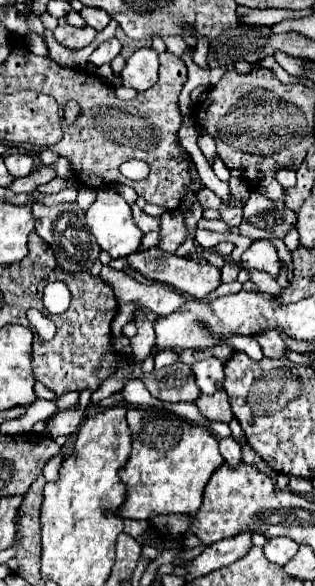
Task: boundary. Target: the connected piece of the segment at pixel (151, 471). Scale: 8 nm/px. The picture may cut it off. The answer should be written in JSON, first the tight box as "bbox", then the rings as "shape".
{"bbox":[118,409,224,519],"shape":[[[130,409],[132,453],[120,477],[128,489],[118,515],[124,519],[150,519],[154,515],[196,513],[212,473],[224,463],[216,437],[202,425],[156,409]]]}

